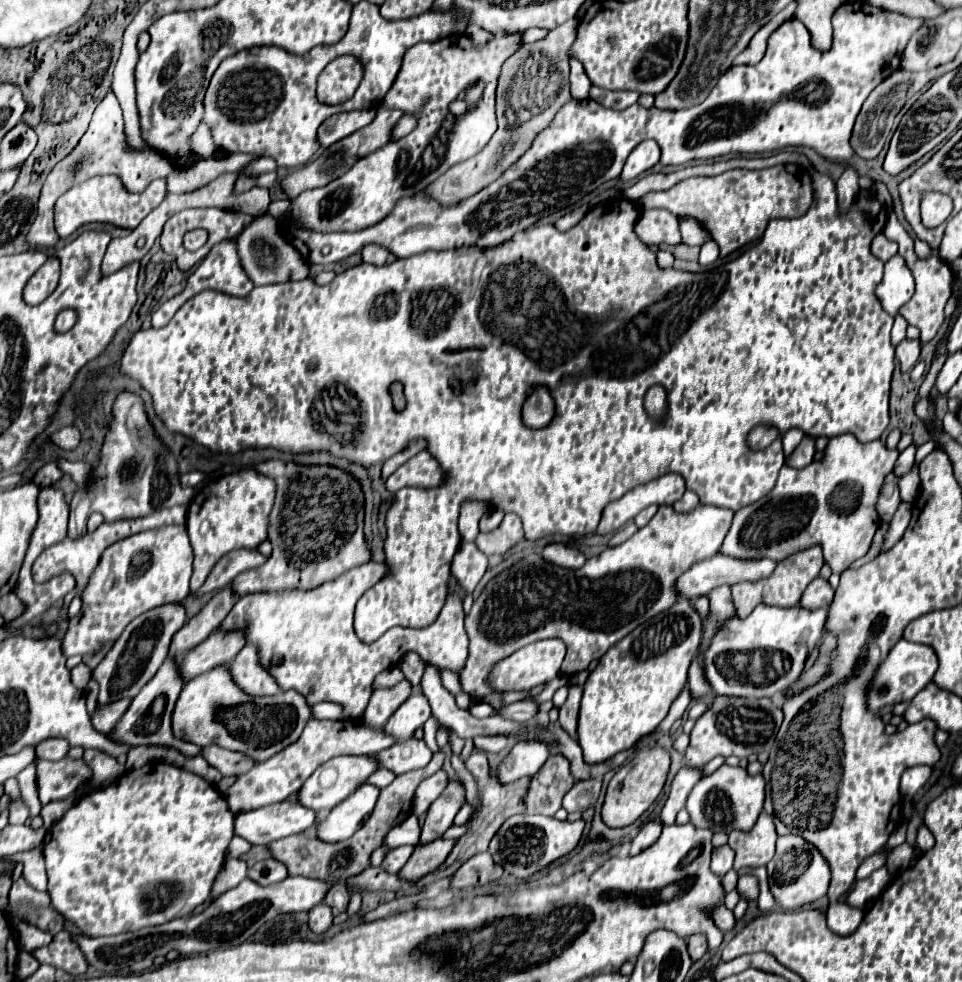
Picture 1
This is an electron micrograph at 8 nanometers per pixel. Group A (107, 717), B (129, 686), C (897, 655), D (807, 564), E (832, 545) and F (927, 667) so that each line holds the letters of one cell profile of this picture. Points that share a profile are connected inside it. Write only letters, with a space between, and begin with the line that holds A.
A
B
C F
D
E

